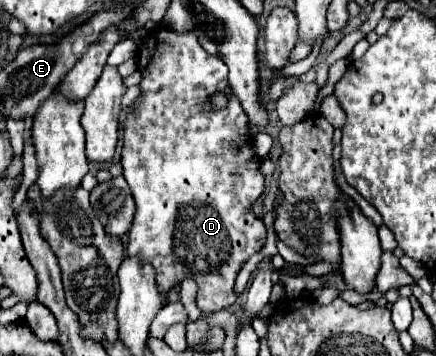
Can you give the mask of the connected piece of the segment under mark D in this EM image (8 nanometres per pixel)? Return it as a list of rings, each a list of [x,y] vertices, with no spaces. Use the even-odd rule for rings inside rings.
[[[160,22],[152,30],[148,30],[146,36],[142,38],[142,42],[138,44],[136,60],[138,60],[138,72],[142,74],[140,96],[134,100],[134,104],[130,106],[130,114],[126,116],[126,122],[124,122],[124,146],[122,146],[124,178],[126,178],[126,182],[128,182],[128,186],[130,186],[132,194],[134,194],[134,200],[136,200],[136,214],[134,214],[134,222],[132,222],[132,228],[130,228],[130,234],[128,234],[126,254],[128,256],[140,256],[142,260],[150,262],[156,268],[156,284],[158,284],[160,292],[168,292],[178,282],[182,282],[186,276],[192,276],[198,282],[198,296],[196,296],[198,308],[202,310],[202,314],[212,314],[212,312],[224,310],[224,308],[228,308],[228,306],[232,306],[236,302],[234,280],[236,280],[242,264],[252,254],[260,252],[260,248],[264,246],[264,240],[266,240],[266,226],[252,212],[252,204],[264,192],[264,174],[260,172],[262,158],[254,150],[254,136],[248,132],[248,118],[246,118],[238,98],[232,94],[232,90],[228,86],[228,66],[218,56],[210,56],[200,46],[196,34],[192,34],[192,32],[178,34],[170,26],[164,26],[164,22]],[[218,92],[224,92],[228,96],[228,104],[224,108],[214,108],[214,106],[204,108],[204,104]]]

